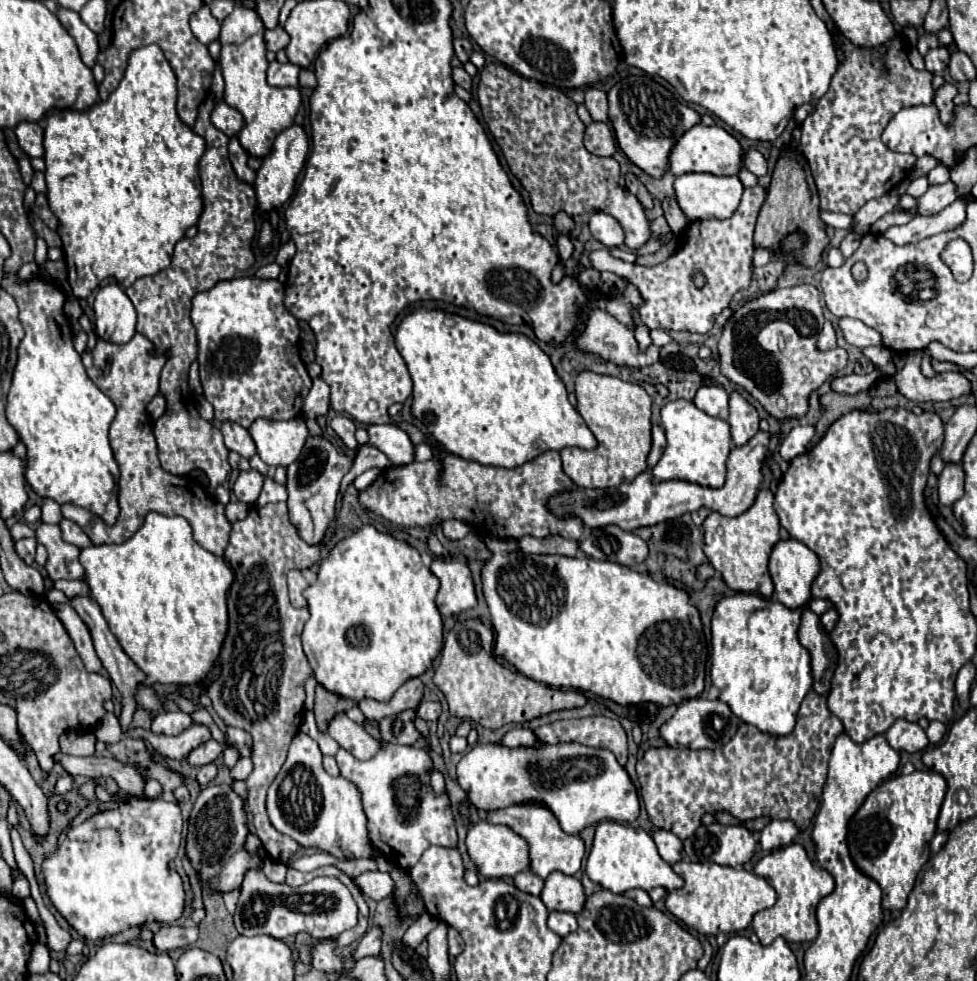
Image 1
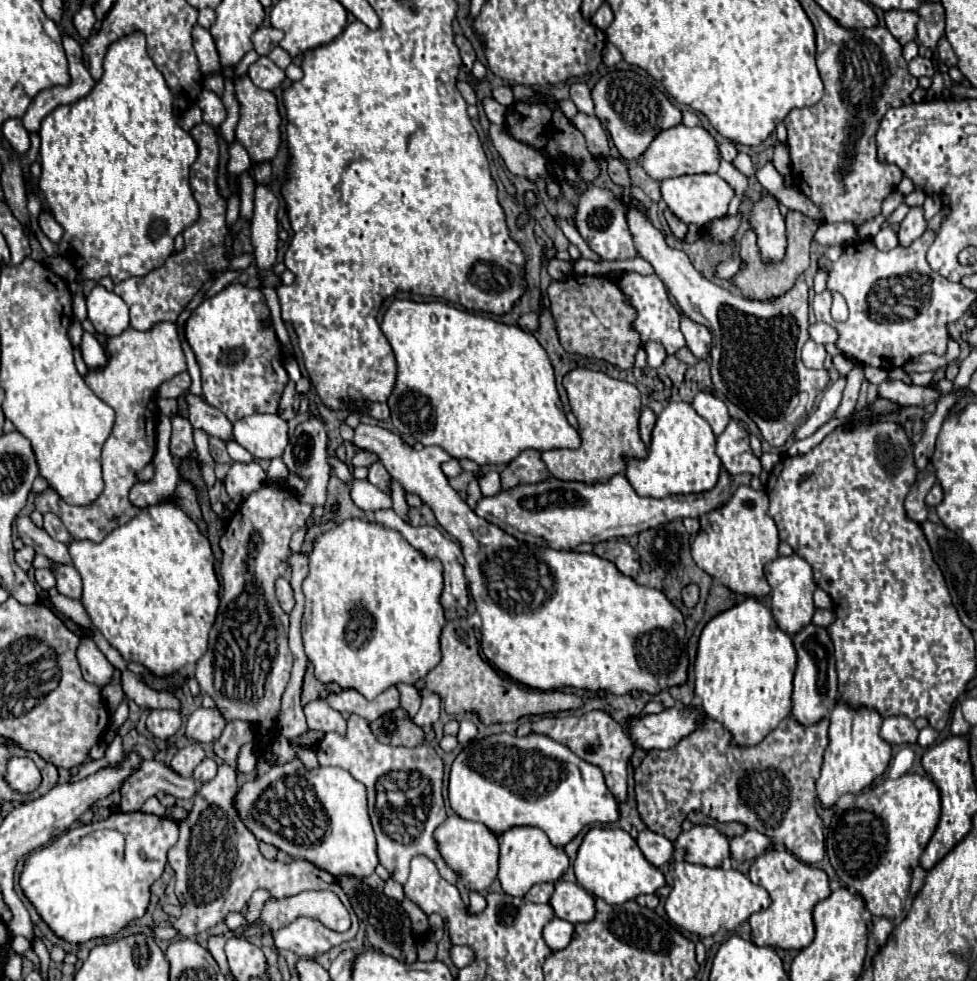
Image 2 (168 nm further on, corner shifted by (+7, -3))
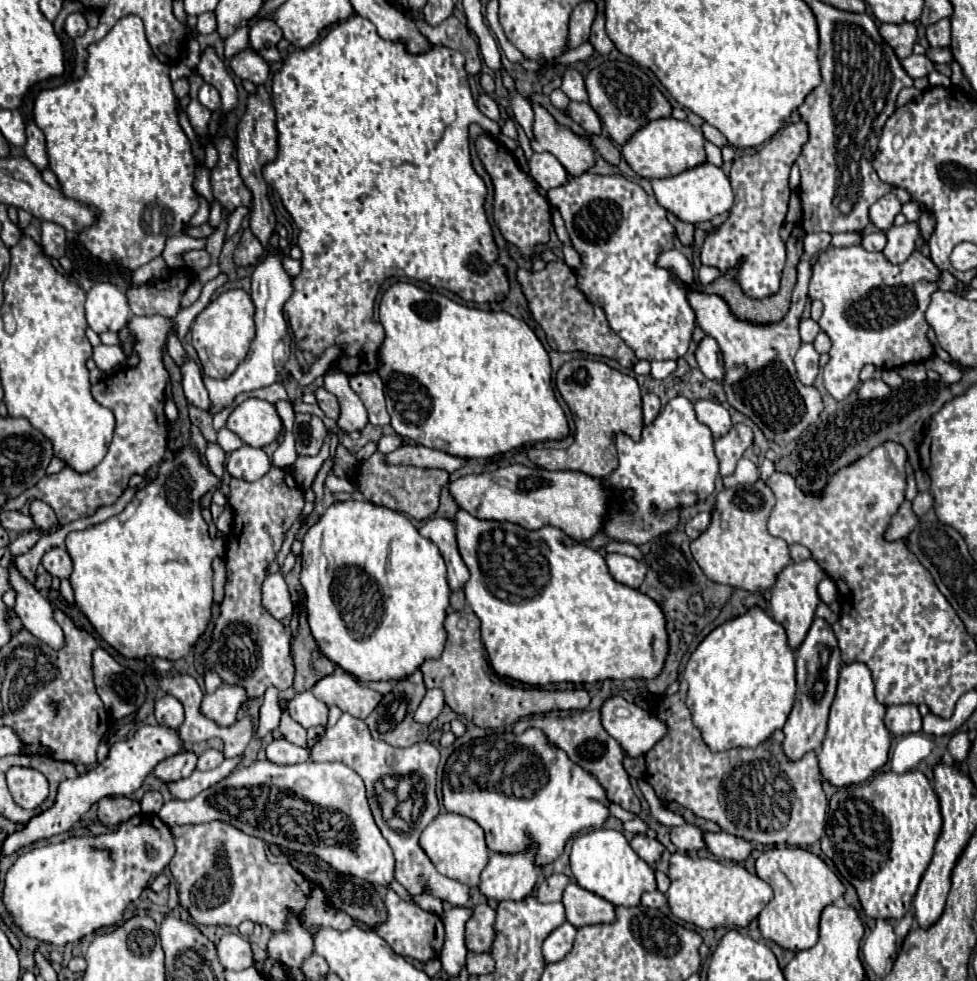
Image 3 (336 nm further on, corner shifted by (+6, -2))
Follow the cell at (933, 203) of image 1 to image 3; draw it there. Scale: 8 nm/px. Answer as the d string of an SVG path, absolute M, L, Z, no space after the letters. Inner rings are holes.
M906 222L902 226L892 226L886 232L886 236L888 236L888 244L884 248L884 256L890 262L900 264L914 252L916 240L920 238L920 228L918 222Z

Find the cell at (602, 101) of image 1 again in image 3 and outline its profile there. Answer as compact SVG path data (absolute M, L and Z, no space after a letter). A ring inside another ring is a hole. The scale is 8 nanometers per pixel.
M566 70L562 76L562 92L574 102L588 102L584 78L576 70Z

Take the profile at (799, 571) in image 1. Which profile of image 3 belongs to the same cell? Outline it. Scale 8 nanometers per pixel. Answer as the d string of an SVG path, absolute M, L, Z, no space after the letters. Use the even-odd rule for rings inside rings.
M808 558L802 562L794 562L784 566L778 576L776 576L776 584L772 586L772 600L770 600L770 616L784 626L786 634L788 634L788 642L792 648L798 648L814 620L814 612L816 606L820 602L816 586L818 582L824 578L824 570L816 564L816 560Z

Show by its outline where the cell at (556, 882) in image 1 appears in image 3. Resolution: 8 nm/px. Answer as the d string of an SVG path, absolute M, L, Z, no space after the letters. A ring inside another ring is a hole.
M570 882L564 888L562 904L566 908L568 922L576 928L586 924L606 924L614 920L614 906L594 892L584 890L576 882Z

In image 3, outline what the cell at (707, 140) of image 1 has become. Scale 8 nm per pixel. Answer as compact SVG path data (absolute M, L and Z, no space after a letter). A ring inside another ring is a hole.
M660 118L638 130L622 148L622 156L628 166L642 178L668 178L676 176L684 170L696 168L706 162L704 152L704 136L700 128L694 128L690 122L682 122L676 118Z

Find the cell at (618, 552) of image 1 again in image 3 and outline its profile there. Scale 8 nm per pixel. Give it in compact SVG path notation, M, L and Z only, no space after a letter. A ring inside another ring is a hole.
M606 554L606 564L608 564L610 574L614 576L614 580L618 580L620 584L638 588L642 584L642 580L644 580L646 566L644 566L644 562L632 558L632 556Z

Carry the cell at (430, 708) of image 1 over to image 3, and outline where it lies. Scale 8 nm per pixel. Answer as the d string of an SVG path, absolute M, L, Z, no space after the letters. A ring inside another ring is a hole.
M432 688L426 692L424 700L420 702L416 714L414 714L414 720L416 722L424 722L424 724L430 724L444 708L444 696L442 696L442 690L440 688Z

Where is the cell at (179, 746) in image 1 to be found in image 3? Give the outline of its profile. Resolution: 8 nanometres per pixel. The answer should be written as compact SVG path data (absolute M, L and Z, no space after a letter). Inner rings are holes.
M222 684L214 694L206 694L202 700L202 714L210 716L216 724L234 724L238 718L238 710L246 700L246 692L240 686Z

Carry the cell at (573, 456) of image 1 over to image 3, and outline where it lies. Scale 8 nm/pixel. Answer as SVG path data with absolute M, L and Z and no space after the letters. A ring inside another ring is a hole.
M584 358L568 360L558 376L556 386L566 400L576 420L576 440L566 450L528 450L528 458L546 470L576 470L594 478L606 478L618 466L614 436L618 432L628 434L632 440L640 440L642 434L642 396L636 380L602 362Z

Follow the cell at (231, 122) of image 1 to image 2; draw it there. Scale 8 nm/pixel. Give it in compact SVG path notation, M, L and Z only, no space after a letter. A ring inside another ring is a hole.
M209 89L201 91L201 95L197 99L197 105L203 111L203 121L213 125L213 127L219 127L225 121L225 117L227 117L223 101L213 91L209 91Z

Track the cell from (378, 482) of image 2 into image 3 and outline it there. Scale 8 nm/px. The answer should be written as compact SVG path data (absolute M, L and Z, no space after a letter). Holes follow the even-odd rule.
M374 452L368 460L360 462L356 468L354 482L358 484L362 496L378 506L398 510L414 520L426 520L438 510L438 494L444 484L448 484L446 470L426 470L414 466L386 466L384 454Z

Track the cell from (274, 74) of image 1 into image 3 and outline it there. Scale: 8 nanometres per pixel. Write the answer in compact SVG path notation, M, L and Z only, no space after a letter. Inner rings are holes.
M246 48L242 52L238 52L232 60L230 66L234 70L234 74L242 80L250 80L256 86L266 84L268 76L270 76L270 64L252 48Z

